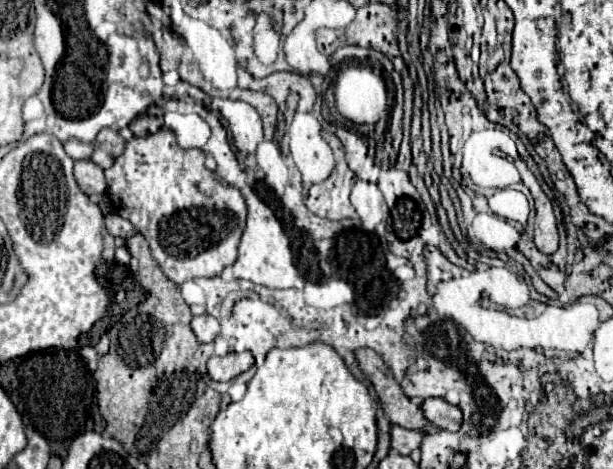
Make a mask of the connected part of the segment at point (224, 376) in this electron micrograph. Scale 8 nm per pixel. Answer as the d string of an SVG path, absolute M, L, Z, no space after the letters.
M247 350L245 352L229 352L227 356L219 358L219 356L213 356L209 362L207 362L207 374L211 376L211 380L219 380L219 382L229 382L231 378L239 376L241 372L249 370L251 366L255 364L255 358L253 354L249 354Z

